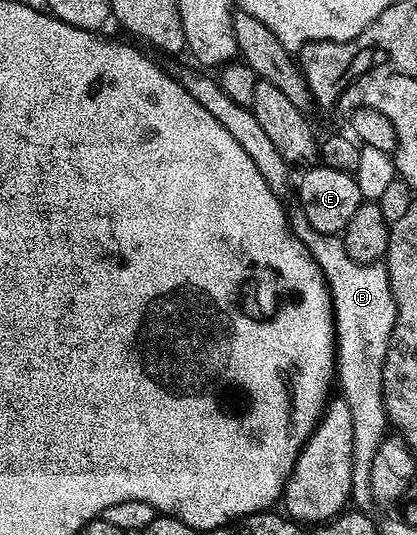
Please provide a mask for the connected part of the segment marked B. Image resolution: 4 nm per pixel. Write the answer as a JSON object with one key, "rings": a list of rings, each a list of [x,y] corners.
{"rings":[[[299,219],[299,223],[290,223],[291,232],[307,246],[313,261],[323,274],[323,280],[327,283],[327,292],[331,294],[331,310],[335,320],[335,375],[341,397],[345,405],[349,405],[349,417],[353,417],[353,449],[351,460],[353,461],[353,473],[351,474],[351,503],[356,508],[367,509],[372,506],[370,489],[370,470],[373,469],[373,457],[381,445],[384,436],[388,434],[389,424],[387,410],[383,404],[383,366],[385,357],[390,347],[391,329],[393,324],[393,289],[389,285],[386,266],[382,262],[358,263],[345,253],[345,245],[339,235],[321,233],[313,229],[313,225],[307,223],[307,219]]]}

